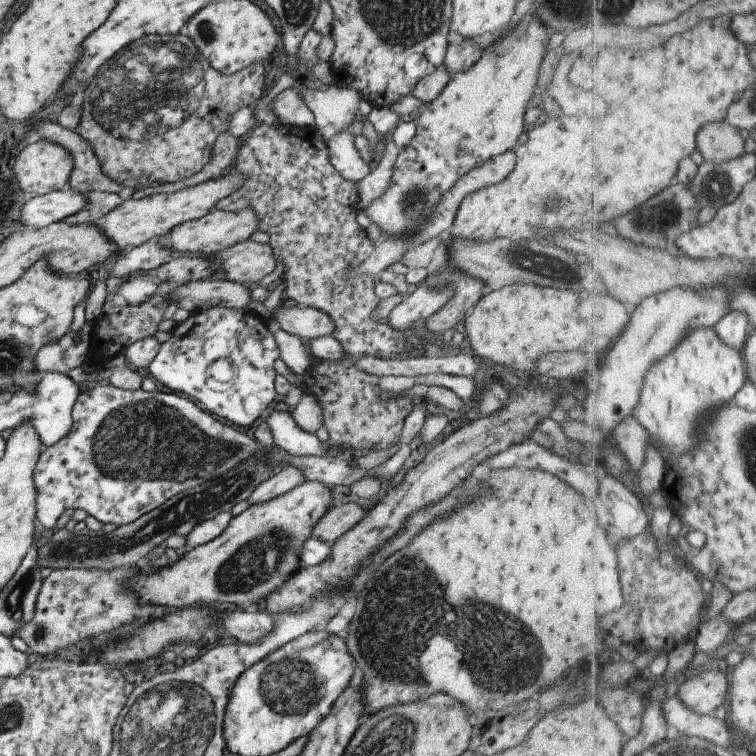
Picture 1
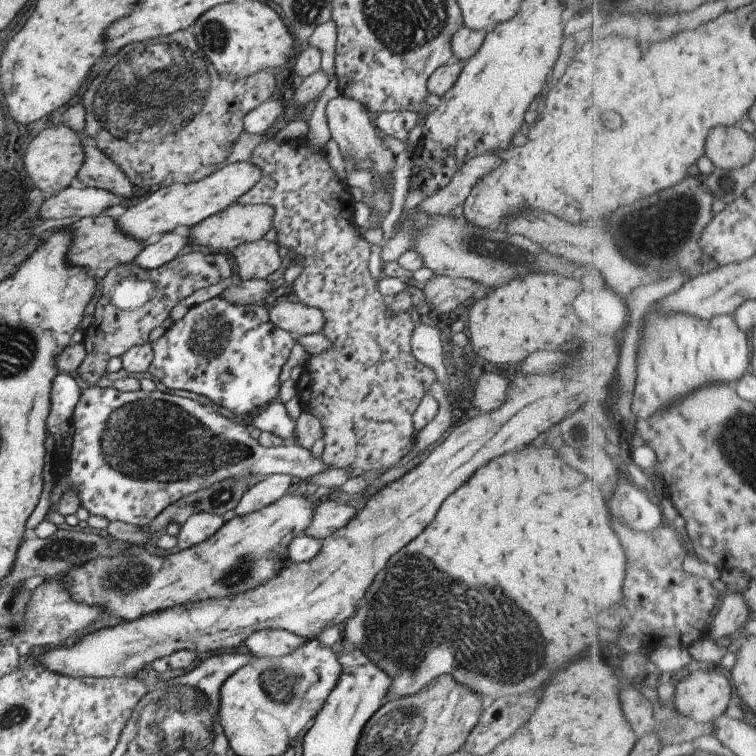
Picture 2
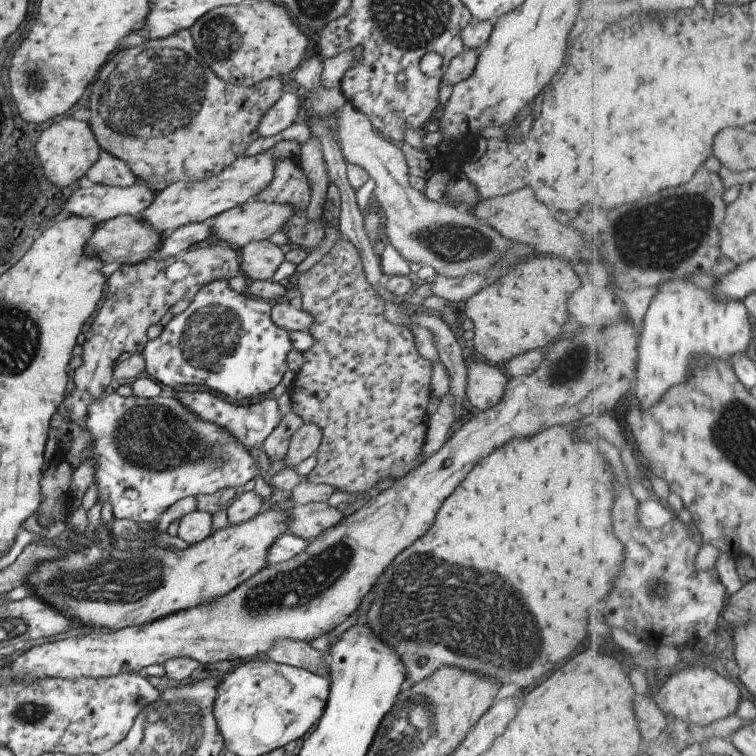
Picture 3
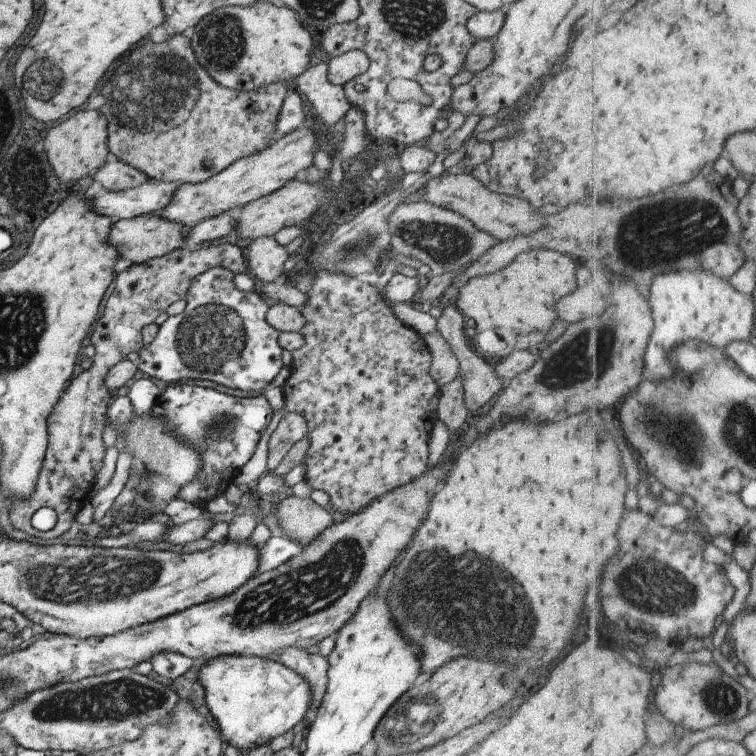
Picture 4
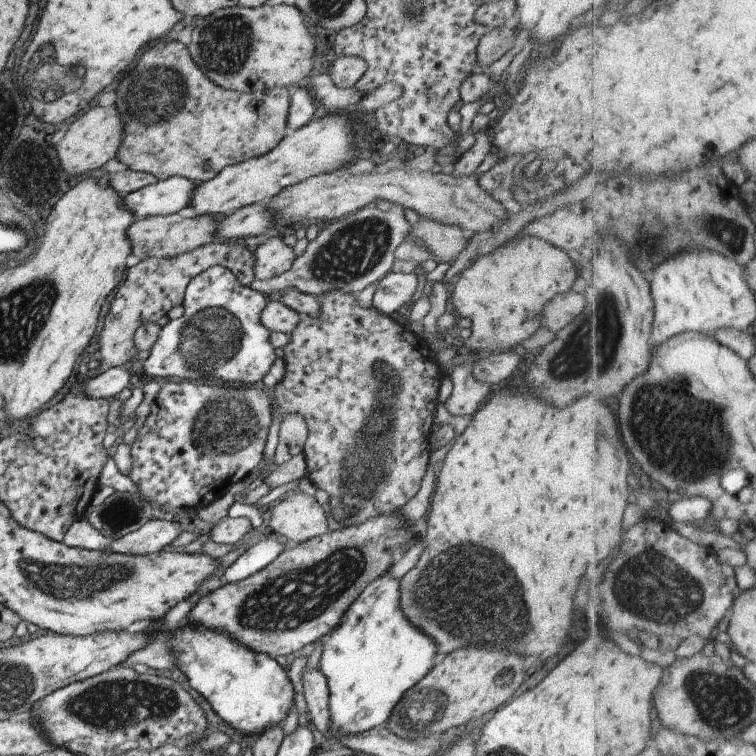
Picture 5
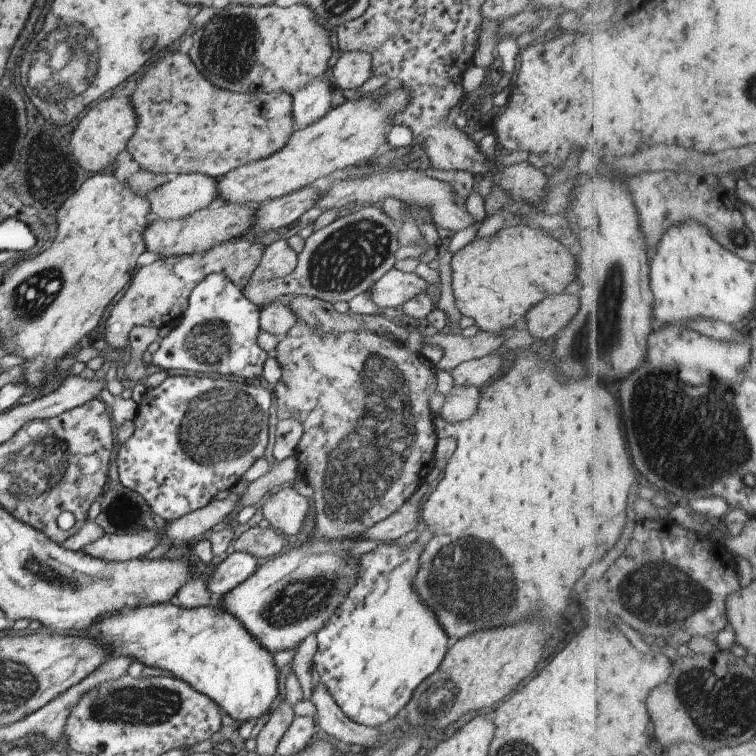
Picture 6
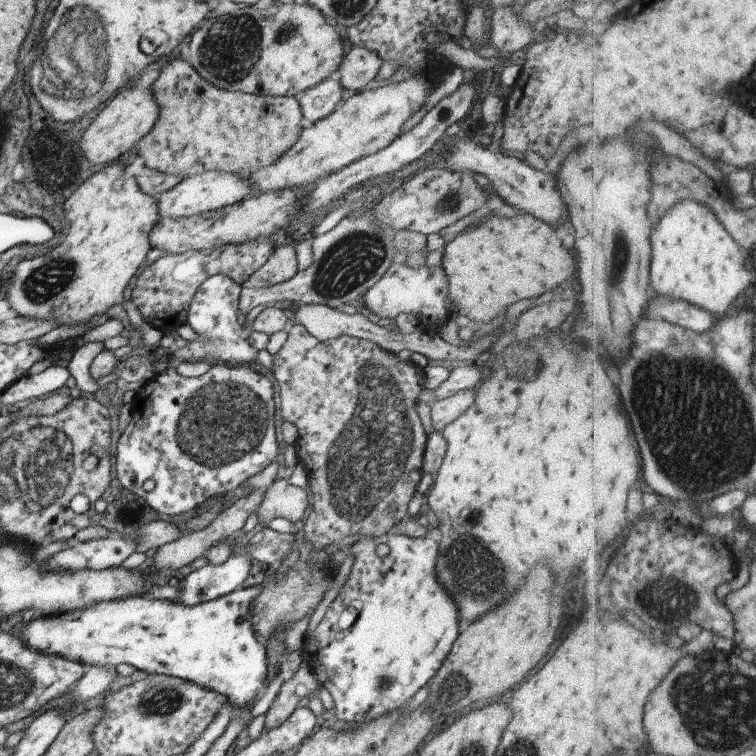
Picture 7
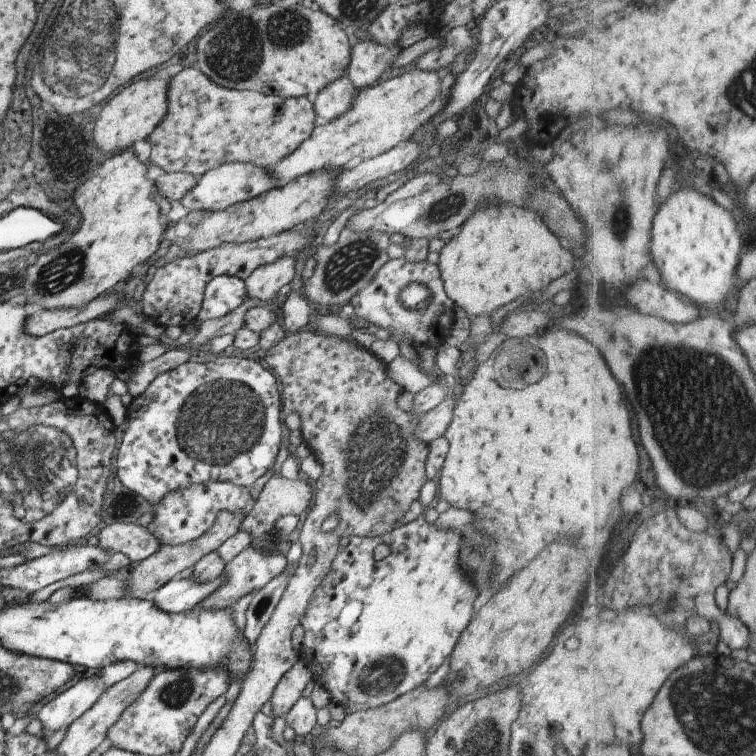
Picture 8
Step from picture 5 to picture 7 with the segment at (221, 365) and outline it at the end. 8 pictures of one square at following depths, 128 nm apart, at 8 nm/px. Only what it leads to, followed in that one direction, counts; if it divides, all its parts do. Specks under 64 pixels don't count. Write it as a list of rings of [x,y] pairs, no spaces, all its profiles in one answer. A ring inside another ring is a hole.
[[[212,275],[205,280],[195,292],[188,314],[187,324],[192,326],[202,337],[202,340],[188,341],[188,348],[172,348],[170,358],[185,361],[207,361],[211,365],[214,358],[222,360],[227,365],[249,364],[256,359],[256,350],[248,340],[251,328],[246,325],[245,317],[239,309],[239,298],[243,287],[226,275]]]

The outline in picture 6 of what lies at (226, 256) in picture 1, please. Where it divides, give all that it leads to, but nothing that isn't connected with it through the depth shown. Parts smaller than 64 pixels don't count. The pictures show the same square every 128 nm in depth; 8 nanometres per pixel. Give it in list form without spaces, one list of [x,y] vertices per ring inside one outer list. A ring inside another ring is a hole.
[[[280,239],[265,248],[261,263],[251,280],[265,283],[284,278],[298,266],[298,260],[297,253],[288,245],[287,239]]]

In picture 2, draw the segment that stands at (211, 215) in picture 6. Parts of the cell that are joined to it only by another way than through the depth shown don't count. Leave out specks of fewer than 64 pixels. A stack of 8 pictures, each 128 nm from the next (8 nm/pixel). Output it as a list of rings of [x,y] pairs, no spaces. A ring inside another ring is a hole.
[[[114,213],[104,216],[98,215],[97,217],[84,217],[64,229],[70,229],[73,232],[73,242],[67,253],[67,263],[88,270],[96,268],[109,270],[126,263],[132,263],[145,247],[141,240],[136,240],[121,231]]]

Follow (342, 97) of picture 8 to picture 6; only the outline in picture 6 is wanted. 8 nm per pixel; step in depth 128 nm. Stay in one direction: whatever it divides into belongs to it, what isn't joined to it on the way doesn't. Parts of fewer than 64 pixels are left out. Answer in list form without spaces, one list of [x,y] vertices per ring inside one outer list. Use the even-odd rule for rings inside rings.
[[[316,79],[291,95],[293,125],[296,129],[310,126],[330,110],[332,89],[327,82]]]

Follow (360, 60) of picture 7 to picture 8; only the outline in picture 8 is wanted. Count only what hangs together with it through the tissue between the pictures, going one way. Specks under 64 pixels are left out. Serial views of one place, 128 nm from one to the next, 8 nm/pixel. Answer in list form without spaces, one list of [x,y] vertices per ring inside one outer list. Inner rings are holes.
[[[372,39],[354,45],[347,68],[348,77],[356,88],[364,89],[378,82],[383,72],[392,67],[402,48],[400,45],[386,46]]]

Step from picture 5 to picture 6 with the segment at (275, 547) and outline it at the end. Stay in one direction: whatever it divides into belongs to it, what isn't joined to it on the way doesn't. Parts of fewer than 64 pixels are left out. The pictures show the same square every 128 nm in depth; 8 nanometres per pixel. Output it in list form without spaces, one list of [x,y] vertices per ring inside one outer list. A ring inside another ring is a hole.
[[[234,551],[217,565],[209,565],[206,586],[211,594],[210,604],[213,607],[222,607],[224,596],[250,578],[257,571],[258,562],[251,554]]]

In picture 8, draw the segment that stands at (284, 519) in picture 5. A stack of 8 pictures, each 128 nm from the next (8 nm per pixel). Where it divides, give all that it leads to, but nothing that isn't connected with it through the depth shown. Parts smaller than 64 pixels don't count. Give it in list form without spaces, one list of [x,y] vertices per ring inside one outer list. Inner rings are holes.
[[[280,473],[270,477],[266,482],[259,496],[251,501],[251,505],[241,522],[240,530],[248,532],[250,538],[256,543],[262,537],[273,534],[276,521],[286,515],[299,516],[310,506],[310,500],[314,490],[308,485],[306,480],[297,477],[296,479],[288,479]]]

